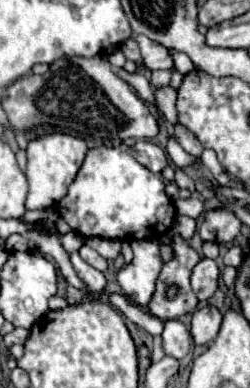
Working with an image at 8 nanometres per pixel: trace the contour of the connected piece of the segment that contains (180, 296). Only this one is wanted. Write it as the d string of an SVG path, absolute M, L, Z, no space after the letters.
M169 230L169 232L163 236L163 240L169 240L169 244L171 244L171 248L173 248L173 258L171 258L167 264L163 264L163 268L161 268L161 272L159 272L157 290L155 290L155 294L153 294L153 300L151 300L151 304L149 304L149 310L151 310L153 316L157 316L157 318L161 318L161 320L173 320L173 318L179 318L179 316L185 316L185 314L193 312L193 310L197 308L197 304L199 304L197 296L193 294L193 288L191 288L189 278L191 278L193 266L197 266L197 262L201 260L201 254L195 252L195 250L187 244L187 240L185 240L181 234L177 234L175 230Z

